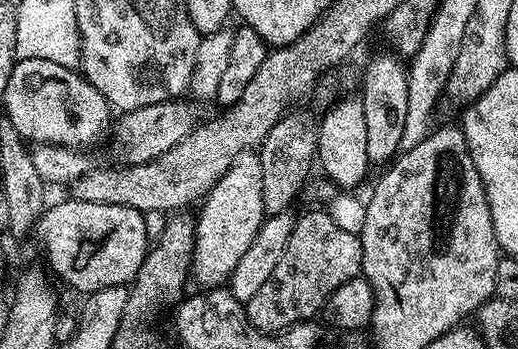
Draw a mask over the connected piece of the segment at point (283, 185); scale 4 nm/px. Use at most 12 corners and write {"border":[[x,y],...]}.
{"border":[[282,115],[256,153],[267,216],[281,215],[315,170],[318,137]]}

